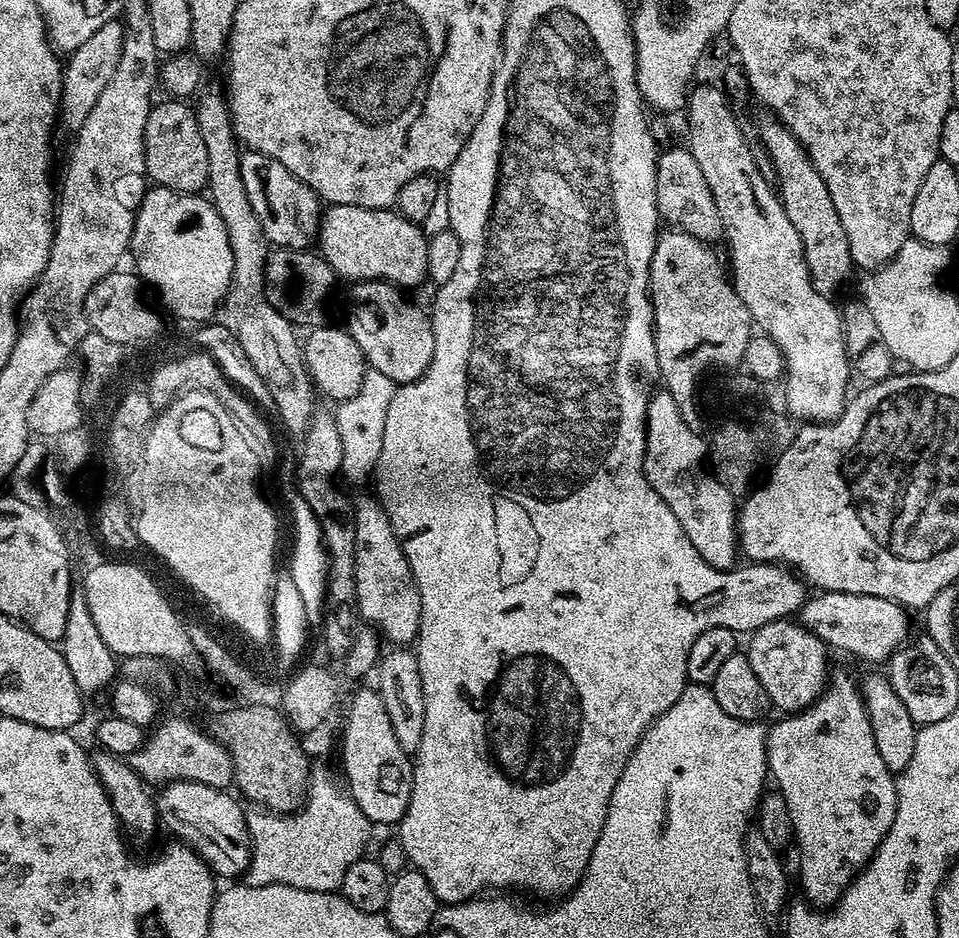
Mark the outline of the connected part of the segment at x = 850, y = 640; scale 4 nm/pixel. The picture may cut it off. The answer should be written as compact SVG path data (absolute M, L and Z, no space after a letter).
M821 591L812 595L801 606L798 622L819 640L823 640L829 649L841 648L842 651L849 652L852 656L861 656L864 660L884 662L905 643L909 613L904 605L890 598L878 598L870 594Z

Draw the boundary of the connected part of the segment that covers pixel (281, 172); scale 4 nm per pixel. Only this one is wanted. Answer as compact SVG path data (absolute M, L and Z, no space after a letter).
M245 151L240 157L242 186L246 186L246 198L254 206L254 212L262 222L269 245L276 248L304 250L321 235L322 201L316 191L302 182L282 162L261 152Z

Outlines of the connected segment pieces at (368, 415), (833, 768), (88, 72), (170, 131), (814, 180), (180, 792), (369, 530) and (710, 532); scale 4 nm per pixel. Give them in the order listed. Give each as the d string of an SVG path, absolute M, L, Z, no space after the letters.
M367 369L358 394L339 403L337 407L339 410L336 410L335 417L343 444L341 475L346 480L347 478L350 480L362 479L367 473L369 475L376 464L379 463L386 412L396 389L397 385L394 384L393 380L387 378L381 371Z
M834 672L827 677L824 691L820 693L820 697L809 708L785 715L780 718L784 720L778 721L773 728L769 727L767 729L768 770L774 784L776 780L775 787L782 794L782 798L786 798L786 806L790 809L794 848L800 851L800 888L804 891L805 897L803 896L803 899L812 906L835 905L836 901L843 896L844 891L848 889L849 884L856 879L857 872L872 859L896 817L896 781L894 774L888 769L886 762L882 762L882 757L878 755L878 746L874 742L874 730L870 730L870 718L864 709L864 699L860 697L857 681L855 679L852 681L844 672Z
M119 19L106 22L102 30L97 30L82 46L78 46L67 57L64 69L64 93L60 96L60 110L58 113L62 124L69 130L75 130L86 122L86 114L94 110L94 102L98 102L102 90L106 90L110 78L114 78L114 70L118 70L118 62L122 58L122 44L124 42L124 26Z
M164 98L161 102L153 103L150 114L146 118L144 131L144 153L146 154L146 176L153 185L169 188L175 192L189 194L199 193L208 187L210 174L210 158L206 158L206 142L202 142L202 130L198 130L196 113L193 105L180 98Z
M767 119L760 124L760 144L776 171L774 184L786 210L786 218L790 218L794 230L798 230L798 238L802 238L802 250L814 290L831 297L832 292L838 291L854 273L850 242L846 242L846 230L842 230L842 221L838 218L838 210L834 210L830 190L826 190L826 182L822 182L822 174L818 174L808 152L781 120Z
M173 780L165 783L164 788L155 797L156 812L159 819L173 832L175 839L181 844L186 844L188 847L195 850L199 856L205 860L208 867L212 869L217 877L236 876L232 878L240 878L245 875L248 867L251 864L251 839L248 836L247 822L245 817L245 805L239 804L234 797L231 796L231 791L223 788L211 788L209 784L202 782L194 782L193 780Z
M371 495L355 497L356 525L354 526L354 578L358 578L358 610L361 621L367 622L392 646L408 646L420 633L420 591L412 576L411 564L390 518L384 513L379 499Z
M667 390L653 391L648 397L644 437L644 476L674 510L674 518L686 530L694 550L715 568L729 569L738 557L738 500L706 467L706 440L697 429L686 426L678 402Z

